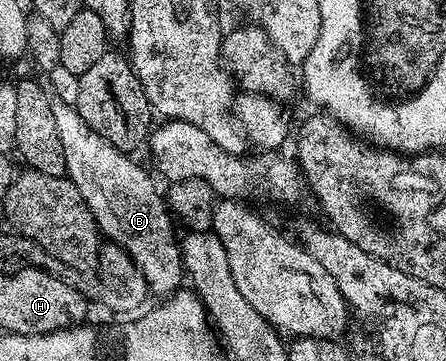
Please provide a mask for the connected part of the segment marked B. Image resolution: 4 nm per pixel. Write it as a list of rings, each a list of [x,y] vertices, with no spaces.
[[[58,100],[53,101],[53,117],[57,123],[57,132],[61,135],[61,148],[65,148],[66,177],[81,192],[85,204],[93,212],[95,223],[100,231],[107,234],[116,245],[123,247],[128,256],[137,264],[137,268],[145,276],[148,291],[152,295],[170,296],[180,289],[185,282],[183,269],[183,251],[180,239],[175,238],[173,215],[167,205],[162,189],[155,187],[155,182],[134,162],[130,153],[117,149],[109,139],[98,134],[87,121],[76,111],[74,106]]]

